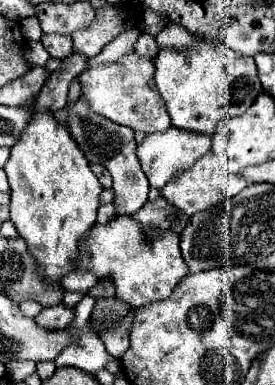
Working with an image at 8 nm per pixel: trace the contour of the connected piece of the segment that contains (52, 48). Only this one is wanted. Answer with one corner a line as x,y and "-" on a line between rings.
42,35
40,43
54,59
64,59
72,53
72,37
70,35

